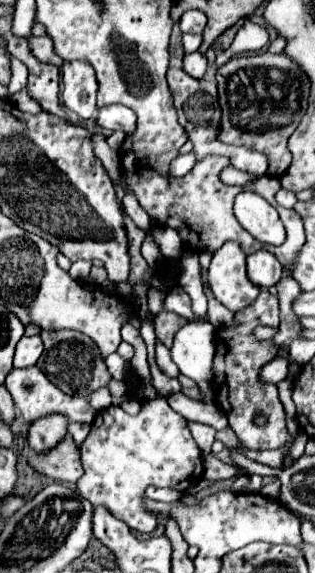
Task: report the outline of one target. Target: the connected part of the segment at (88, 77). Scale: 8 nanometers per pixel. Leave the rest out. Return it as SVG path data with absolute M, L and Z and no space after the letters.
M72 61L62 65L62 105L74 111L82 121L88 121L96 113L96 75L86 61Z

